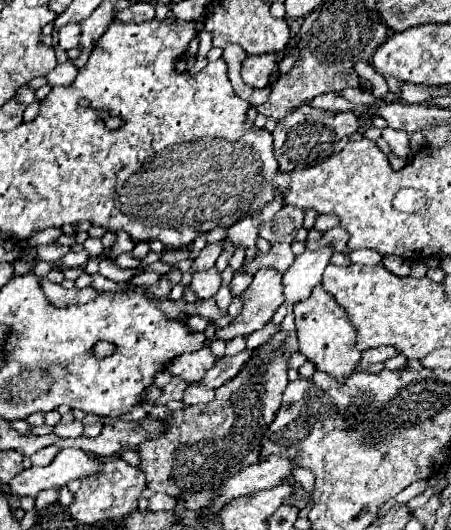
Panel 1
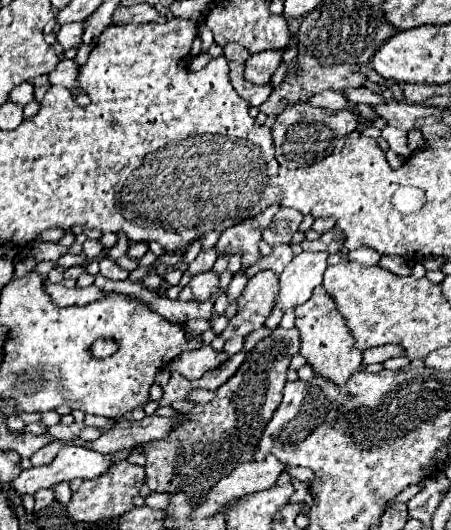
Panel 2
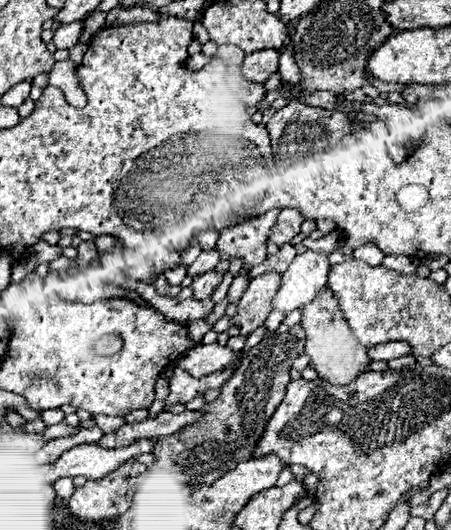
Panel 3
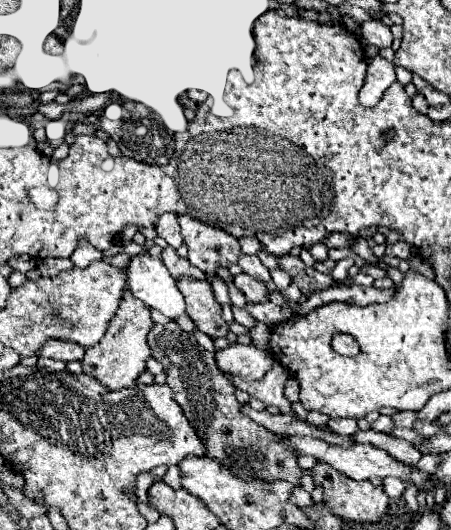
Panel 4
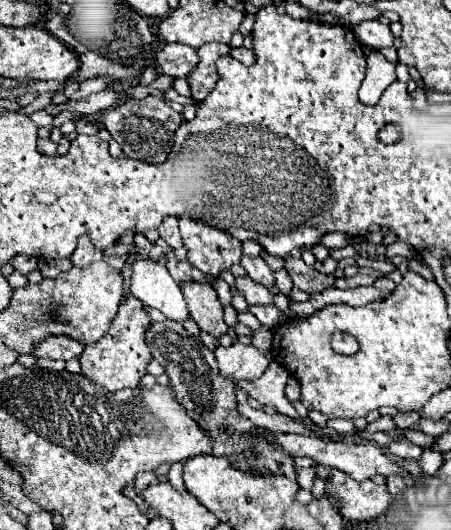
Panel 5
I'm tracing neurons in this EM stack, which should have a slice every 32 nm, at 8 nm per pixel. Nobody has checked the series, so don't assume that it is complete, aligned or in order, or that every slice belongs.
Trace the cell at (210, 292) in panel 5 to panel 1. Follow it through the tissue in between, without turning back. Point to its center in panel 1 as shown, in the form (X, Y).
(263, 297)

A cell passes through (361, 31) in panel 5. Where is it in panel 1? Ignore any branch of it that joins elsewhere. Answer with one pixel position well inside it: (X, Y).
(69, 37)

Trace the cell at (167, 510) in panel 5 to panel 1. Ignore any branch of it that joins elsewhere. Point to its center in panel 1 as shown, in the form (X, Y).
(248, 518)

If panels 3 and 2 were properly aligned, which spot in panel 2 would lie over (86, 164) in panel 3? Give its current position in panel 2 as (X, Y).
(90, 162)

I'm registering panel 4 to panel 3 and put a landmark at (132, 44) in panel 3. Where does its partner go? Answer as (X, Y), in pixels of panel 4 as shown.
(314, 42)

